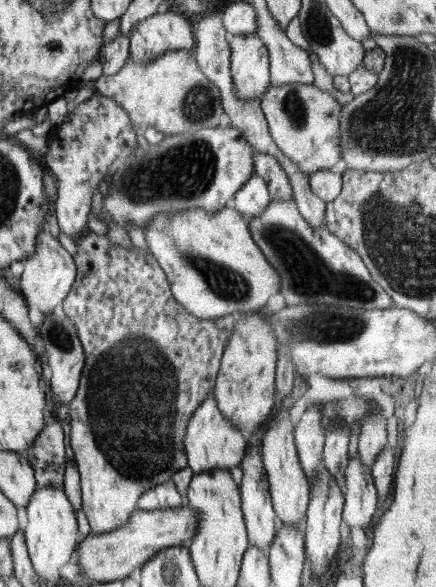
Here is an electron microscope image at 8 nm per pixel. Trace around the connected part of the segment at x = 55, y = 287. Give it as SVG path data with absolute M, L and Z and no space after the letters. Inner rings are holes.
M44 226L37 234L33 256L25 258L22 263L24 272L20 278L20 290L26 304L39 308L41 314L51 314L57 305L62 304L72 284L75 283L77 266L75 266L73 256L51 234L47 226Z

